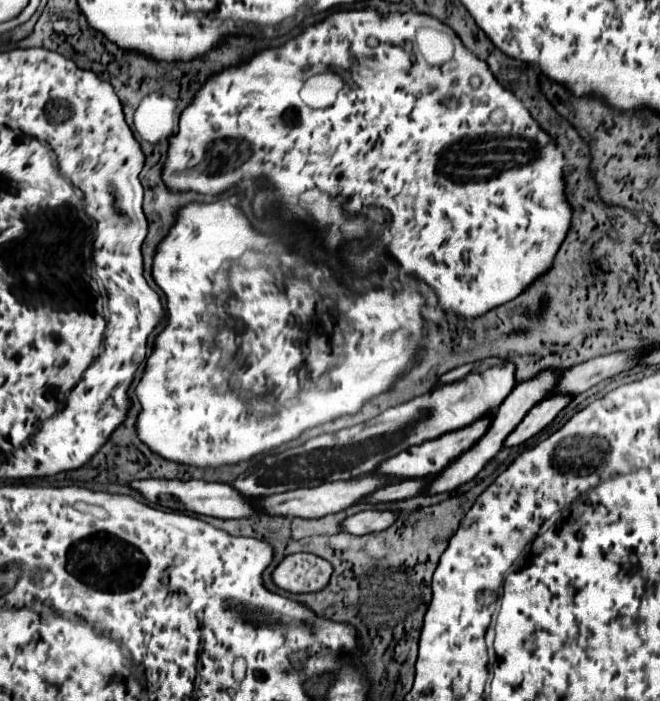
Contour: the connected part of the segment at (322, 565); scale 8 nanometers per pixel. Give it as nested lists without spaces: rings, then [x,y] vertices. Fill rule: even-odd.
[[[293,553],[271,573],[273,583],[289,593],[313,593],[329,583],[331,563],[311,553]]]

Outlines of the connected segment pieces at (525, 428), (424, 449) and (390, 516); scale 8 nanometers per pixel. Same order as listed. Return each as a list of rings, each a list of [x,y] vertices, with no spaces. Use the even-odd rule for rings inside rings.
[[[555,395],[555,397],[545,397],[543,401],[539,401],[535,407],[531,407],[531,411],[523,417],[523,421],[511,431],[511,435],[505,439],[503,447],[517,447],[523,441],[527,441],[529,437],[533,437],[535,433],[539,433],[545,425],[549,425],[555,415],[569,403],[569,397],[565,395]]]
[[[483,417],[475,423],[471,423],[469,427],[463,427],[459,431],[451,431],[447,435],[441,435],[439,439],[431,439],[427,443],[421,443],[421,445],[415,445],[415,447],[409,447],[407,451],[401,451],[399,455],[393,455],[391,459],[385,459],[377,469],[375,469],[375,475],[387,475],[387,479],[391,481],[407,481],[407,479],[429,479],[429,477],[435,477],[439,475],[449,463],[453,463],[461,453],[465,453],[467,449],[471,449],[475,445],[475,441],[479,437],[485,435],[485,431],[489,429],[489,423],[491,423],[491,417]]]
[[[361,511],[357,515],[347,517],[341,523],[341,531],[351,533],[351,535],[377,533],[377,531],[387,529],[397,517],[399,513],[391,513],[391,511]]]

